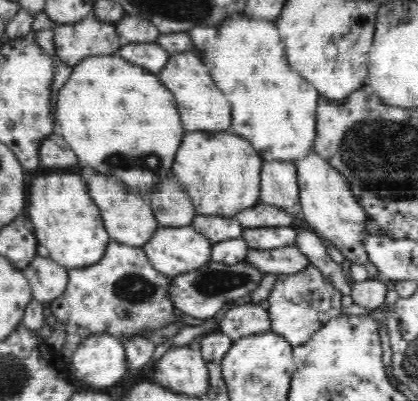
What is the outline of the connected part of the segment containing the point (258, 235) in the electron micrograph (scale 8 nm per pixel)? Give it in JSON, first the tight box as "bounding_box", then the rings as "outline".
{"bounding_box":[242,226,297,250],"outline":[[[294,226],[267,228],[242,228],[242,236],[251,250],[275,250],[296,246],[297,231]]]}

